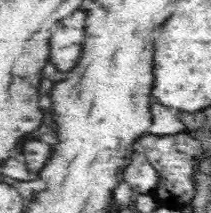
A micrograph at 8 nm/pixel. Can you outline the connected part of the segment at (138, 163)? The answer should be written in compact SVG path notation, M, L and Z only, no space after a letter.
M135 151L130 155L129 165L124 167L122 177L139 194L153 193L159 181L158 171L150 161Z

